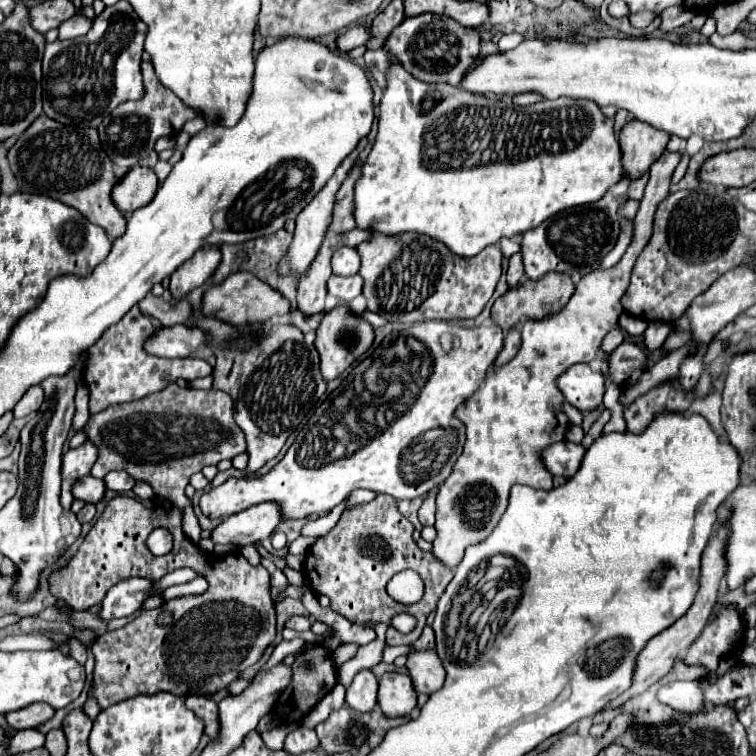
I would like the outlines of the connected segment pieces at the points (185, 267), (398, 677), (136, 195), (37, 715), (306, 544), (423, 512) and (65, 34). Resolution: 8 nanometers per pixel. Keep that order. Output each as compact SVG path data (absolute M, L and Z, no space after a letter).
M203 247L199 249L187 263L183 263L173 275L169 291L175 301L181 301L189 291L201 287L217 269L221 261L219 247Z
M385 673L379 679L379 707L387 717L405 717L417 707L417 691L409 675Z
M133 167L111 191L111 199L119 211L133 213L151 203L157 191L157 177L149 167Z
M31 703L31 707L23 707L19 711L11 711L5 715L5 721L13 727L13 729L31 729L31 727L39 727L41 723L45 723L47 719L51 719L55 713L53 707L49 707L47 703Z
M297 537L287 549L291 555L305 555L305 551L317 541L317 537Z
M435 491L427 493L427 497L425 497L425 501L423 501L421 509L419 509L419 521L421 521L423 525L435 525L435 511L437 511L435 497L437 497Z
M75 15L73 19L67 19L59 25L59 39L75 39L85 35L89 29L91 29L91 21L81 15Z

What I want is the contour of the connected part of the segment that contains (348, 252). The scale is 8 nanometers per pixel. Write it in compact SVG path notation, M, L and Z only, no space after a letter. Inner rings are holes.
M339 247L331 259L335 275L357 275L359 273L359 255L353 247Z

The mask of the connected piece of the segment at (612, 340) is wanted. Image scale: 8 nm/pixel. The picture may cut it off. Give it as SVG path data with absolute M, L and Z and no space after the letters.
M620 329L611 330L603 339L601 348L606 354L610 354L624 341L624 334Z

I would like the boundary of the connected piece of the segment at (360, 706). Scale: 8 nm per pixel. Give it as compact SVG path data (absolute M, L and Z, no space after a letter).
M359 671L347 689L347 705L355 711L371 711L377 705L377 677L373 671Z

